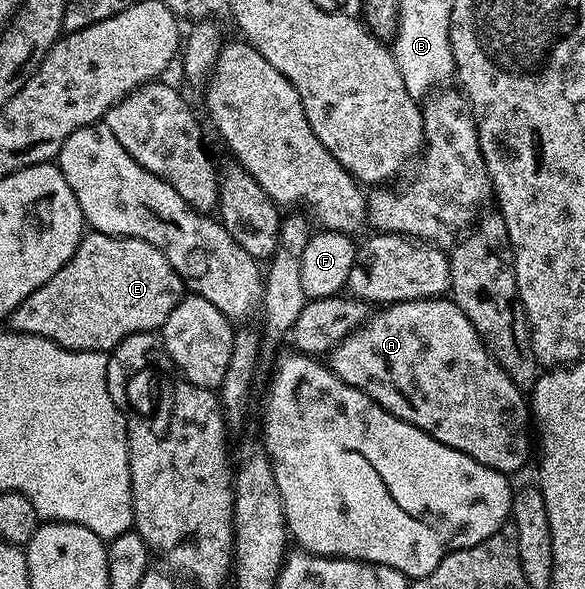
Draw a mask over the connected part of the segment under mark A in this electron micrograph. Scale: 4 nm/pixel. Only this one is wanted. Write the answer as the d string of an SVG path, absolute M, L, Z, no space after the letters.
M451 298L399 302L398 304L391 304L374 311L361 327L350 332L348 336L344 336L334 346L332 352L328 353L327 365L343 382L347 382L347 386L357 388L363 394L367 394L376 404L383 406L395 418L399 418L403 422L423 430L428 436L434 436L439 442L443 442L443 446L451 446L452 449L457 449L461 453L475 458L476 461L491 469L495 469L496 472L501 472L508 476L512 475L514 474L513 472L517 471L526 462L529 456L531 412L526 395L522 389L515 386L506 371L495 362L493 356L487 351L485 344L479 338L478 331L475 330L471 322L468 321L467 316L463 314L462 310L458 308Z

